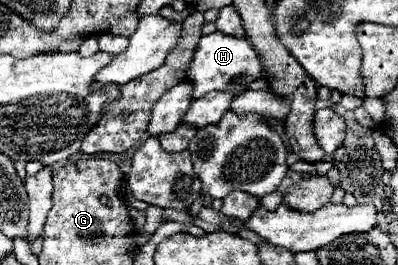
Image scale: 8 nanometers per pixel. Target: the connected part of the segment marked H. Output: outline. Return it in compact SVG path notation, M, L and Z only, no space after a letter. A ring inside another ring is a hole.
M220 31L202 35L194 59L186 71L186 77L194 81L194 99L204 97L210 91L224 91L230 95L240 95L244 93L252 81L264 77L264 65L258 55L258 51L252 47L248 37L234 37L234 35L224 35Z

